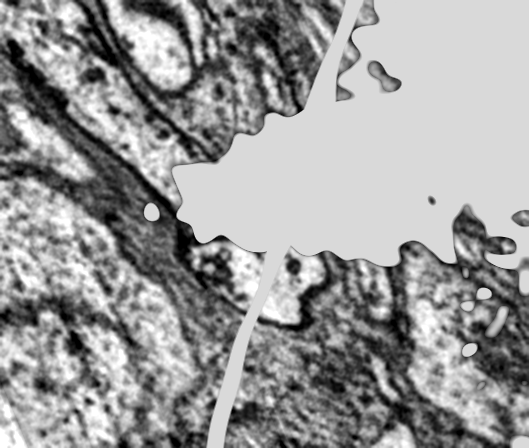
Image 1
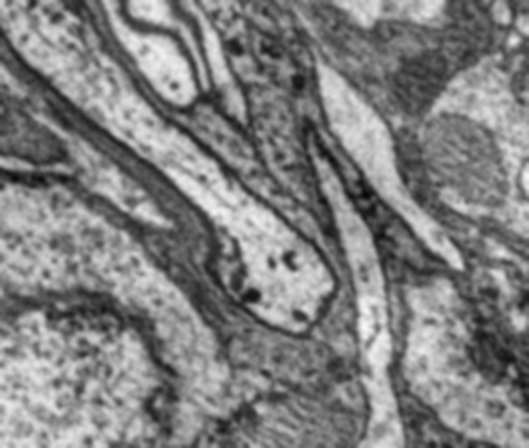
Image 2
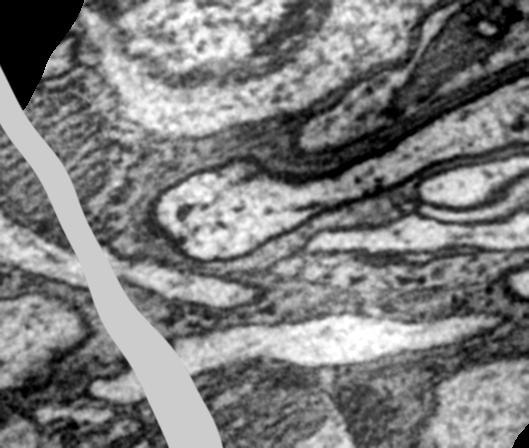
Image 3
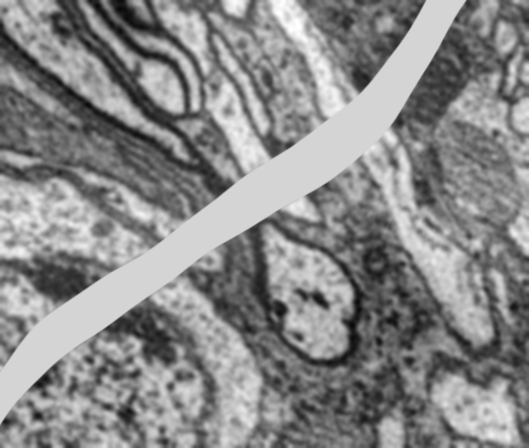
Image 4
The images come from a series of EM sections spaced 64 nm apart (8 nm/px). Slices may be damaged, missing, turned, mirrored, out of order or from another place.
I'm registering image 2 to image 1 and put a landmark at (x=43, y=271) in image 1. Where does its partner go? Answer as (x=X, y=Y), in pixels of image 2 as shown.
(x=63, y=277)

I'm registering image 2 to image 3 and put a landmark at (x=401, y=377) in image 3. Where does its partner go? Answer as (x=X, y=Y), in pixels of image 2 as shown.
(x=368, y=57)

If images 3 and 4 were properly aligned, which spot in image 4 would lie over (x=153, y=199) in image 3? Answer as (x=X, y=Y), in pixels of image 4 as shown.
(x=312, y=355)

